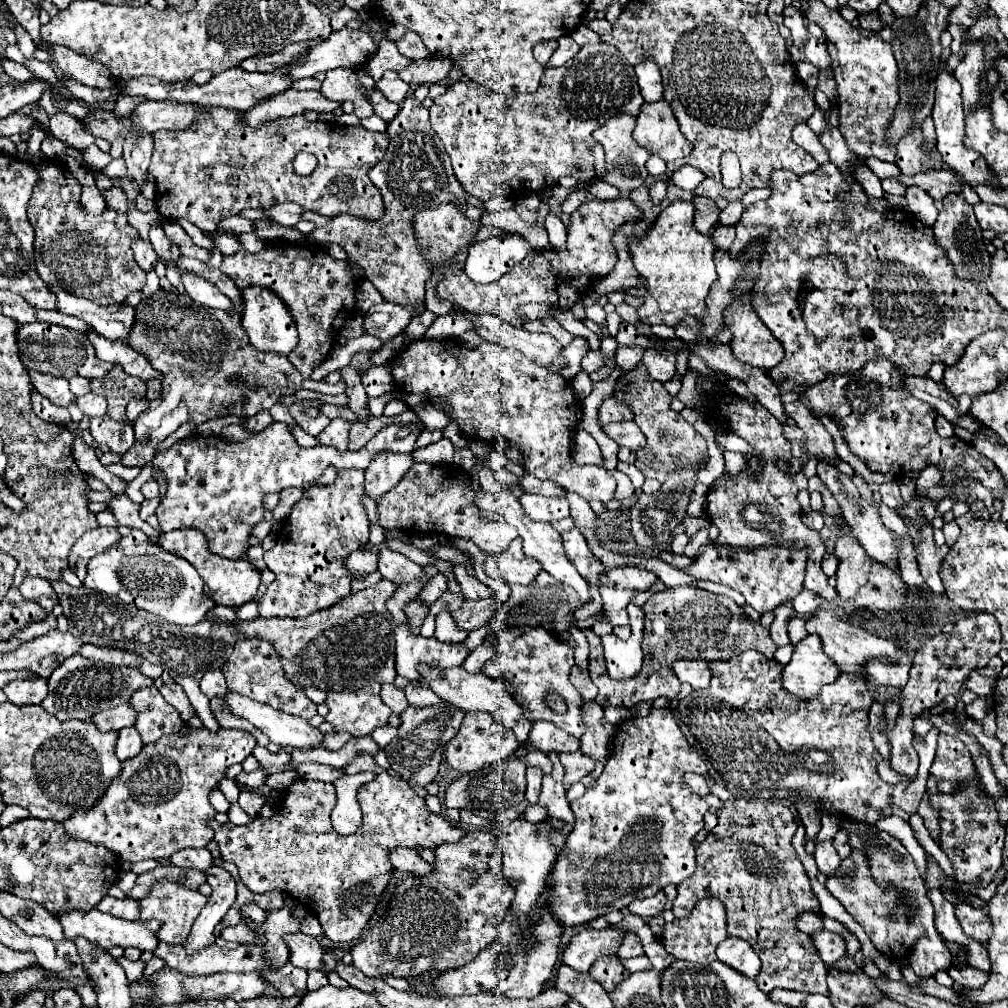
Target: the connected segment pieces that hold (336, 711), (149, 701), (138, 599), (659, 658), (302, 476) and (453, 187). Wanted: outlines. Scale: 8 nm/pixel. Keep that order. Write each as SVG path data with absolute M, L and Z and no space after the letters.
M367 684L359 690L343 690L343 692L327 692L325 704L329 706L327 722L335 726L335 730L347 732L355 738L371 736L377 726L385 726L391 710L383 704L379 696L381 684Z
M155 686L135 692L129 704L139 712L135 726L145 744L159 740L163 734L175 732L177 722L179 726L183 724L181 718L177 716L177 710L163 700Z
M131 530L117 544L93 556L87 566L87 576L83 584L95 592L117 596L125 604L133 604L141 610L159 614L171 624L187 626L197 624L205 614L215 606L215 602L203 592L203 580L187 560L163 552L157 542L151 542L149 536L141 530Z
M679 586L679 588L669 588L663 592L657 592L645 606L645 630L643 630L643 668L631 678L631 680L611 680L607 676L607 672L591 672L591 680L595 682L595 686L599 688L597 694L597 704L601 704L603 708L607 706L623 706L623 708L633 708L637 702L641 700L655 700L659 696L667 696L667 698L677 698L677 688L679 688L679 680L677 676L671 672L671 664L679 658L705 658L707 662L711 660L729 660L739 656L745 650L759 650L761 654L765 654L767 658L773 658L777 646L773 644L769 630L763 628L759 622L751 622L739 616L739 612L731 610L731 604L735 602L727 602L727 608L719 604L719 596L713 592L705 592L693 586Z
M273 422L269 428L243 442L225 442L219 436L185 438L173 444L167 452L157 454L153 460L153 478L157 480L159 472L167 476L167 492L155 512L159 518L159 528L163 532L197 528L209 540L211 552L231 560L243 558L249 548L253 526L263 520L261 502L265 494L281 492L289 486L309 488L327 466L335 466L335 470L365 470L369 460L383 450L413 452L415 440L421 432L421 422L389 424L359 452L337 452L331 446L299 448L289 432L289 426L283 422Z
M407 98L399 110L399 114L389 122L387 126L387 134L391 138L389 148L385 152L385 158L373 166L369 170L369 178L373 184L377 184L381 196L383 196L383 208L385 214L379 220L359 220L357 216L337 216L329 222L329 226L325 228L317 228L313 234L309 234L309 240L327 244L327 242L337 242L345 248L349 260L355 260L367 274L367 280L381 292L381 296L385 298L385 302L391 304L399 304L403 308L407 308L409 312L425 312L425 282L431 278L431 264L425 262L423 252L419 250L417 240L413 238L411 232L411 218L417 212L417 208L425 210L425 208L435 208L443 202L455 202L459 208L465 206L467 202L467 194L463 190L463 186L457 182L449 156L439 140L439 136L435 136L431 124L429 124L429 110L423 108L423 104L417 98Z

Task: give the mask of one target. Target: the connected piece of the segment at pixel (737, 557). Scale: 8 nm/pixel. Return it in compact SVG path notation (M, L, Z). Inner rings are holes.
M707 546L705 552L685 568L685 572L695 580L711 580L739 590L749 606L753 606L759 614L767 614L779 604L793 600L803 590L807 560L807 548L793 550L787 546L767 546L755 550L735 550L725 546Z

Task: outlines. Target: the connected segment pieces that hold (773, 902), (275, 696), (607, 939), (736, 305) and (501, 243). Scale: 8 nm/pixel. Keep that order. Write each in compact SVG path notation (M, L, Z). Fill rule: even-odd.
M735 798L725 802L725 810L719 810L717 818L719 818L719 824L709 832L709 836L697 848L695 874L677 886L677 898L673 900L675 918L689 916L689 912L695 908L697 900L701 898L707 898L707 896L721 898L723 904L727 906L727 934L749 942L763 962L761 972L755 978L759 984L759 990L769 993L777 986L777 988L799 990L799 992L811 992L811 994L821 992L829 996L827 982L825 982L827 966L823 966L821 958L817 956L811 936L799 932L795 926L797 914L805 910L817 912L819 902L811 890L807 872L801 860L797 858L795 848L791 846L791 838L797 830L797 824L793 822L793 812L785 804L775 800L751 802L745 798ZM755 862L783 862L783 868L779 866L775 874L767 874L767 872L761 872Z
M257 638L237 642L235 648L233 648L231 658L223 664L221 672L225 674L227 688L231 688L237 694L251 696L255 702L263 702L263 704L269 704L269 706L283 706L285 712L301 716L305 720L309 720L317 714L317 706L283 672L281 656L277 654L277 650L273 648L271 642L257 640Z
M613 928L581 930L569 940L561 962L579 972L589 972L589 968L599 956L609 956L617 952L617 948L621 946L621 938L623 932Z
M745 296L742 300L734 300L723 310L723 320L733 332L731 350L739 362L769 370L783 360L783 346L761 322Z
M521 234L491 236L469 248L465 272L477 284L497 282L529 252L531 246Z

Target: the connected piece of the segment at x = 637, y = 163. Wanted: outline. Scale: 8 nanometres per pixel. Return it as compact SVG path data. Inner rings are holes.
M619 114L611 120L607 120L603 126L599 126L595 132L593 132L593 138L603 144L605 148L605 156L607 156L607 172L603 174L603 182L619 188L621 194L629 194L631 190L639 188L645 178L649 176L647 174L647 168L645 168L645 162L649 160L649 152L639 146L633 138L631 138L631 132L635 128L635 116L627 116L627 114Z

